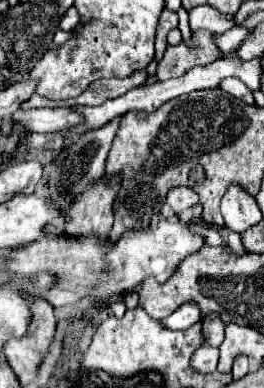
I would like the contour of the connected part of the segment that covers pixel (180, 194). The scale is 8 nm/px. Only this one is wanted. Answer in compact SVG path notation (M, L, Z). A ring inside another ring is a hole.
M173 187L169 193L167 193L167 203L173 207L173 211L179 215L187 209L191 209L195 203L199 201L197 193L195 191L189 191L189 189L177 189Z

